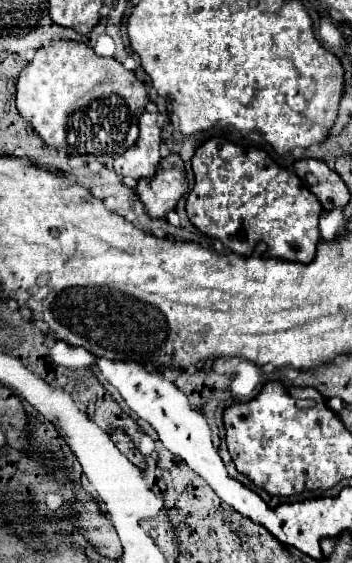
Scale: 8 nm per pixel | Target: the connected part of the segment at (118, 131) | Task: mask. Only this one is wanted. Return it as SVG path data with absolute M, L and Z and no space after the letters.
M57 40L57 42L51 42L51 44L45 46L45 48L39 48L37 54L35 54L35 58L33 58L33 62L29 62L29 64L23 68L23 72L19 74L19 78L17 78L17 110L19 110L19 114L21 114L27 122L33 124L35 132L43 138L45 144L49 144L49 146L53 146L53 148L57 148L57 150L63 150L63 152L69 154L69 156L77 156L77 154L95 154L95 156L113 156L113 158L121 156L129 146L135 144L135 140L137 140L137 136L139 136L139 126L137 126L137 122L139 122L139 116L145 112L145 104L147 104L147 102L149 102L147 90L145 90L145 86L135 78L133 72L125 70L123 64L117 62L115 58L97 56L89 46L85 46L85 44L81 44L81 42Z

